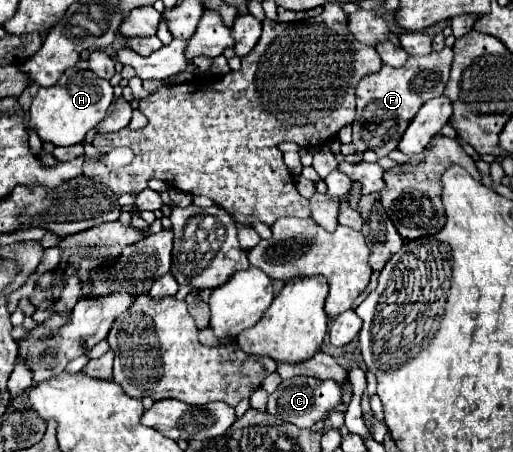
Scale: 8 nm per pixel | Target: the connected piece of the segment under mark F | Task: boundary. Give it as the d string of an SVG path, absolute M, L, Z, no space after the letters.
M444 46L440 52L430 52L426 56L410 56L408 62L402 68L392 68L392 66L382 66L380 72L376 74L368 74L360 80L358 88L356 88L356 100L358 100L358 110L356 110L356 118L352 122L352 144L356 146L356 154L362 154L366 150L374 150L380 158L386 156L390 150L396 148L398 140L402 138L404 130L408 128L408 124L412 122L412 118L416 116L418 108L432 98L442 96L444 86L448 82L448 72L450 72L450 64L452 64L452 48Z

